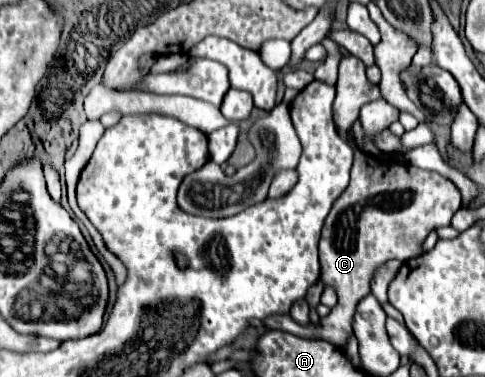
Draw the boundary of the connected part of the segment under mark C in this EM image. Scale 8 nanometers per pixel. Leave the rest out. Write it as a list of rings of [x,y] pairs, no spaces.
[[[355,153],[351,181],[333,203],[319,241],[319,261],[323,285],[335,289],[339,301],[319,327],[301,327],[289,315],[265,319],[269,329],[281,329],[305,339],[325,339],[337,347],[351,333],[351,319],[359,299],[371,291],[375,271],[391,259],[413,259],[421,253],[421,243],[429,231],[449,225],[461,207],[459,189],[435,171],[413,167],[407,161],[385,161],[373,155]]]

